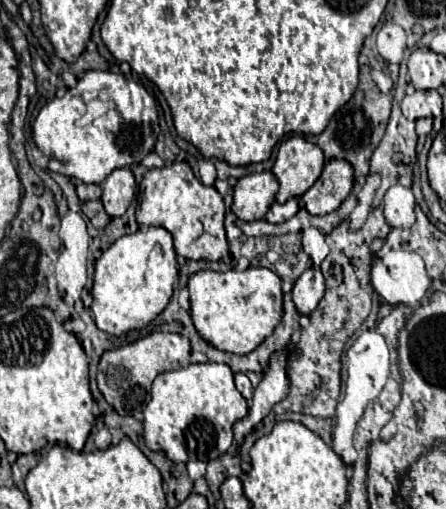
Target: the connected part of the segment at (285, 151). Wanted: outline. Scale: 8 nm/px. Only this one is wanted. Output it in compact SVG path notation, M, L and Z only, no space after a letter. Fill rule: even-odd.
M288 136L280 142L274 176L280 182L276 202L284 204L290 198L302 196L322 174L324 152L302 136Z

